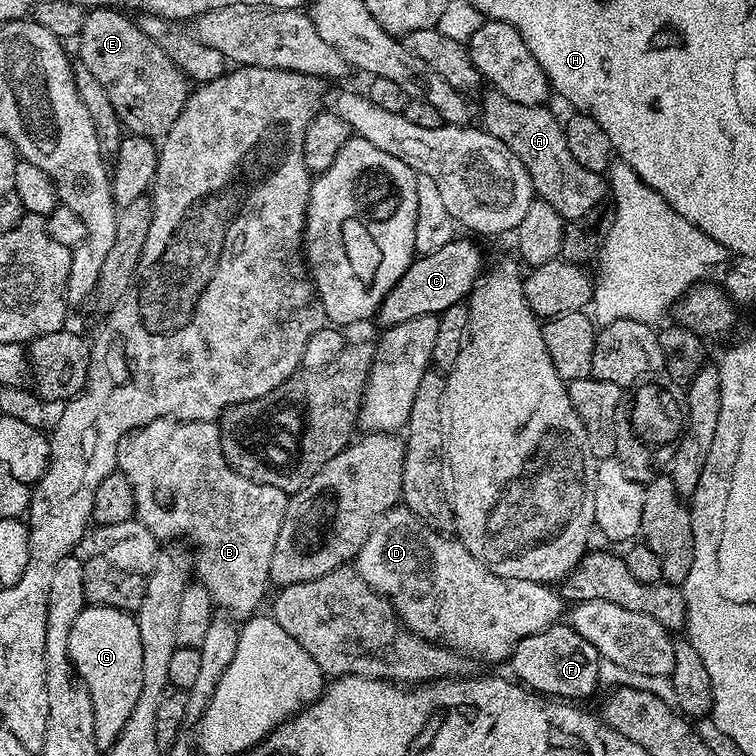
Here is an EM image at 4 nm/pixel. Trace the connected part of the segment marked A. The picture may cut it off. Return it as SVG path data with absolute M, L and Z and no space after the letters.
M488 90L484 96L484 101L480 104L480 116L482 127L485 132L489 132L498 142L502 142L515 156L526 166L526 174L530 174L533 193L539 199L545 200L558 212L565 222L583 221L586 210L590 206L598 206L598 202L605 199L606 180L599 172L586 170L586 166L574 162L574 154L570 154L570 146L566 146L566 134L564 133L564 124L556 121L556 116L551 112L551 107L541 106L522 106L522 102L510 102L500 92Z

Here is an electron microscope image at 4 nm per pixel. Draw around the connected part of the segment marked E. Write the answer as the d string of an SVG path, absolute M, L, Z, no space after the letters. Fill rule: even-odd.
M111 6L85 11L78 35L80 41L78 60L86 66L86 70L90 70L90 74L94 74L94 78L98 78L98 82L102 82L106 94L110 94L110 102L114 102L114 110L118 114L121 125L131 135L163 138L170 130L170 126L174 126L178 114L182 114L184 103L188 101L190 81L187 76L180 73L178 66L174 66L174 62L170 62L170 58L166 58L166 54L162 54L160 47L140 29L139 23L128 16L131 15Z

